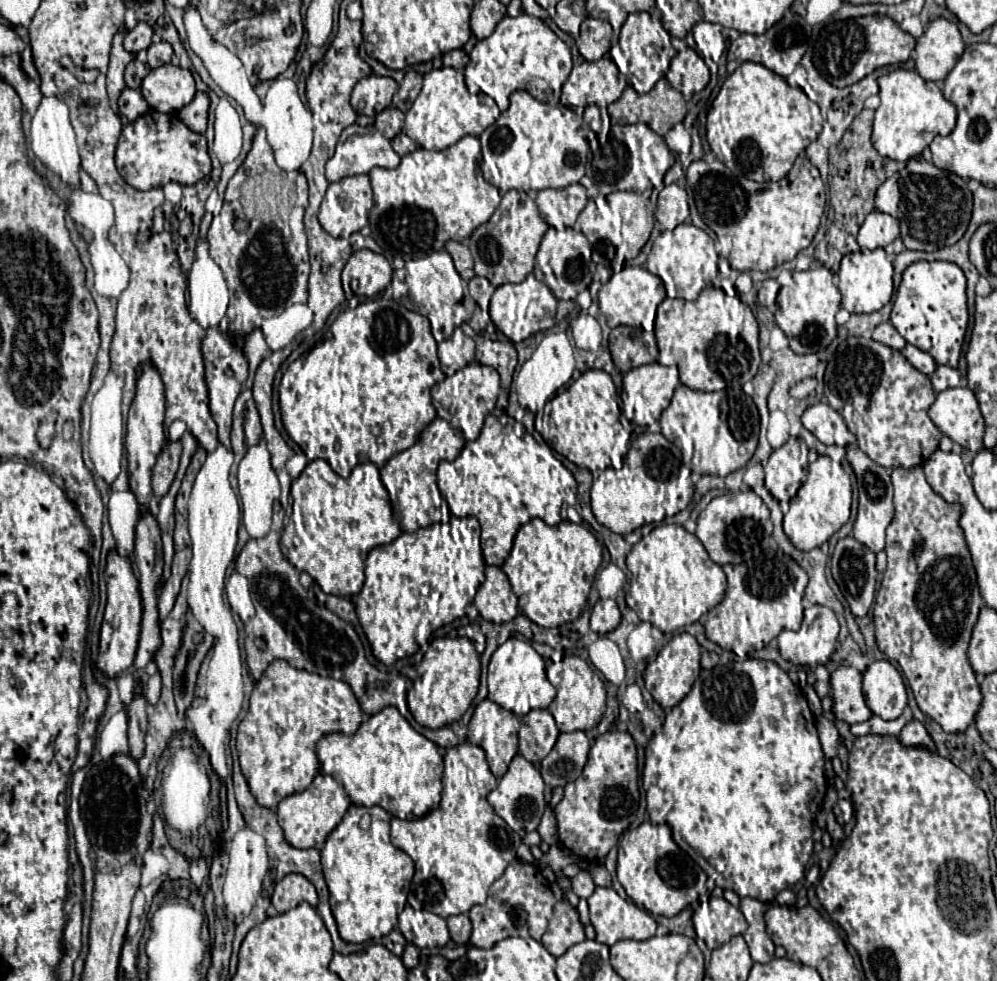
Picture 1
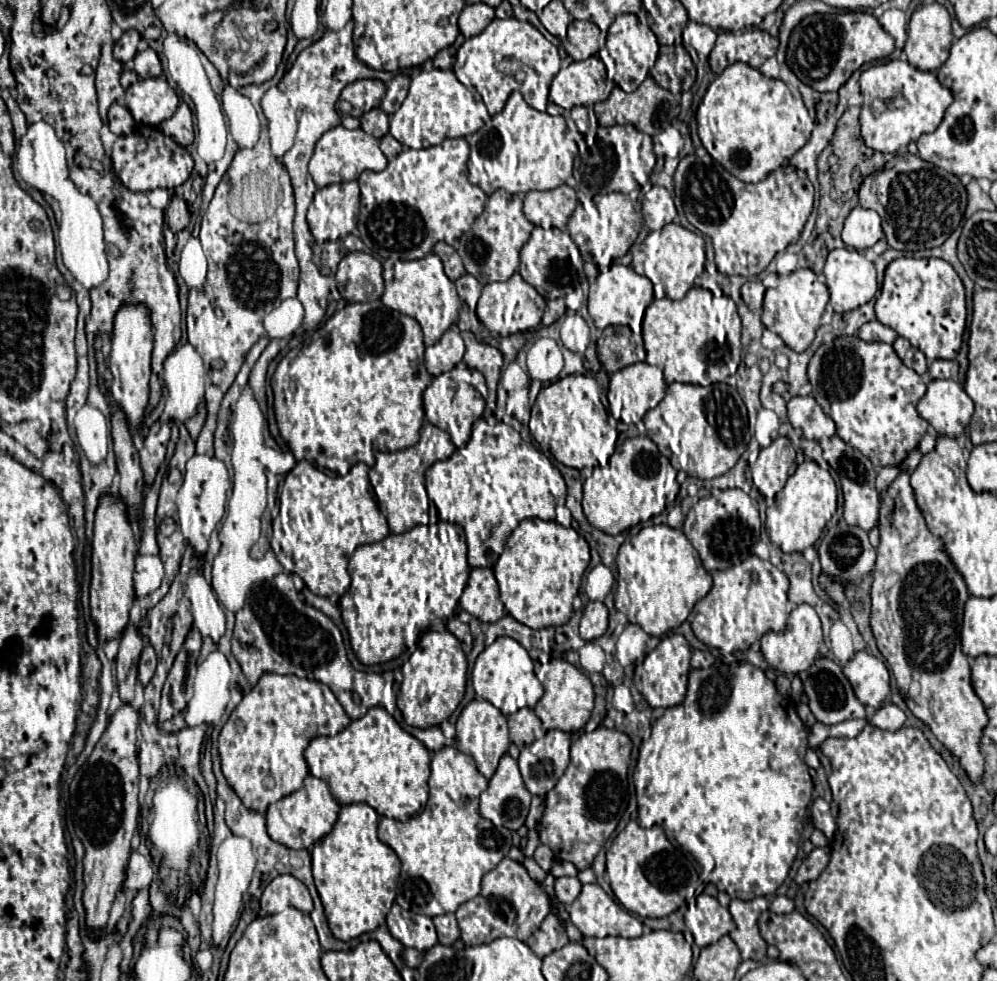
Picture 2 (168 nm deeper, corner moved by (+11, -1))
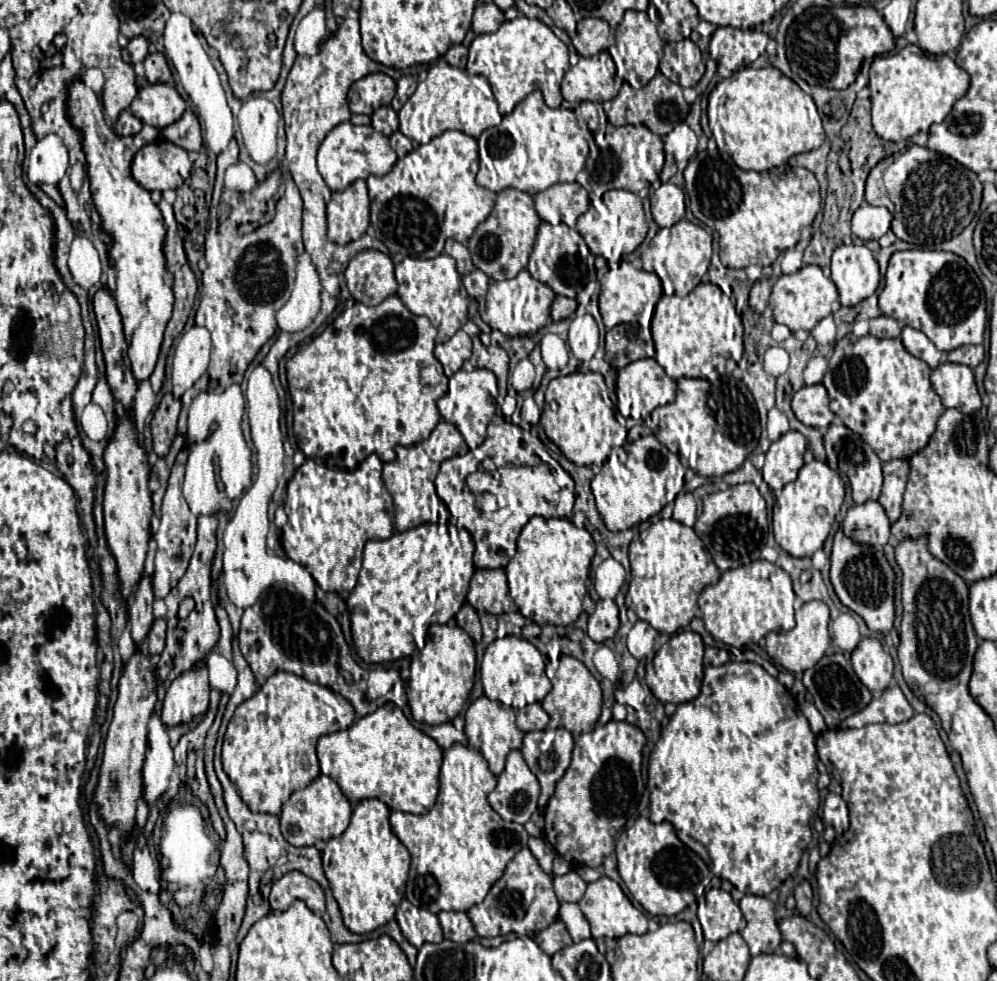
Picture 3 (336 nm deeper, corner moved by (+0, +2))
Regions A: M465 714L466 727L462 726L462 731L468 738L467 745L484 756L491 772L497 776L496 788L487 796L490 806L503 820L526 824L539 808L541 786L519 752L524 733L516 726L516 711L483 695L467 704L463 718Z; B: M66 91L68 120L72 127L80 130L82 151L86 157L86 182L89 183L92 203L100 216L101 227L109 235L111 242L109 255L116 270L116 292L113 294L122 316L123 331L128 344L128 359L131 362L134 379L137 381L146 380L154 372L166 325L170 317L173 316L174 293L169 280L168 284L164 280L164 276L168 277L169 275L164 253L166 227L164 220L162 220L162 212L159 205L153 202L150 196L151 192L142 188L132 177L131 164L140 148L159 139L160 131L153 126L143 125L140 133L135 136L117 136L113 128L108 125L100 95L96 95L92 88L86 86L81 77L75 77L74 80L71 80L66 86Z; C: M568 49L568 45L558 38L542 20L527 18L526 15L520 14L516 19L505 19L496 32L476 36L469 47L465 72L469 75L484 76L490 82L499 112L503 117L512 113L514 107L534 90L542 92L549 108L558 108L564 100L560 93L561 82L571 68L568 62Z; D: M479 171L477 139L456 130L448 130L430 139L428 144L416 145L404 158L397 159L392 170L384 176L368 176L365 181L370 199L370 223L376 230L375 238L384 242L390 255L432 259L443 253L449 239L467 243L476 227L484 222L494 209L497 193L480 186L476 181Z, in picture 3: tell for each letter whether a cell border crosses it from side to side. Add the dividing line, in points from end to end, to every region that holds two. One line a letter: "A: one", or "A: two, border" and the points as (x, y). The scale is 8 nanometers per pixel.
A: two, border (518, 750), (513, 749), (507, 755), (503, 769), (497, 776)
B: one
C: one
D: one

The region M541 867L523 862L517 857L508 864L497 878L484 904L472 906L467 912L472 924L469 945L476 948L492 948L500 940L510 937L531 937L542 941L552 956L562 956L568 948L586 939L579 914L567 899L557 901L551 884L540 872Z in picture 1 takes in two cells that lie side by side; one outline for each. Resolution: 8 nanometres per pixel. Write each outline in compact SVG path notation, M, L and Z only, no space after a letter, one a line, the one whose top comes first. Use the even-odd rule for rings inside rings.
M517 857L508 864L502 876L490 886L486 902L472 906L467 912L472 924L469 945L487 949L505 938L523 936L541 941L553 915L557 899L551 890L551 884L540 870L541 867L523 862Z
M567 899L557 901L546 933L541 938L544 948L558 957L571 946L583 942L586 934L580 921L578 911Z

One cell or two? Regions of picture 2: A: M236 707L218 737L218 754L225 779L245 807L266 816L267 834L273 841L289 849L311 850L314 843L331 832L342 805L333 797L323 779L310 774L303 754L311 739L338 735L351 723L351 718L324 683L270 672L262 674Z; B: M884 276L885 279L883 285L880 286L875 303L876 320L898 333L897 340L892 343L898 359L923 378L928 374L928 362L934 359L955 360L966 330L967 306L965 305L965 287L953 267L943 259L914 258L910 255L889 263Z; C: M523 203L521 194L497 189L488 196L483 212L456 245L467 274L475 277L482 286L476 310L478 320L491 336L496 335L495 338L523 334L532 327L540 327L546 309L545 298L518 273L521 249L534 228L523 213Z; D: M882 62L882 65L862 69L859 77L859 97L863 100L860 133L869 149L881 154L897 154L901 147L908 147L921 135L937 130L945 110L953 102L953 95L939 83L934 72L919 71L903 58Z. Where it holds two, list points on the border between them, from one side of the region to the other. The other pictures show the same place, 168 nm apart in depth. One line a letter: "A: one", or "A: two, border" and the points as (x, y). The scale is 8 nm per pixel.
A: two, border (310, 774), (303, 781), (300, 788), (273, 802), (266, 809), (265, 814)
B: two, border (898, 337), (906, 338), (918, 348), (923, 353), (927, 362)
C: two, border (517, 272), (505, 280), (487, 282), (482, 286)
D: one

